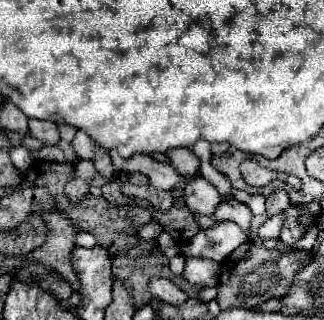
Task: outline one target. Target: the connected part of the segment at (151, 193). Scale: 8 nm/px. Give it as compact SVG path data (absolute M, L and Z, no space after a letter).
M123 184L123 194L127 196L135 196L141 200L147 200L153 208L167 212L169 210L169 192L165 190L157 190L155 186L133 186L133 184Z

